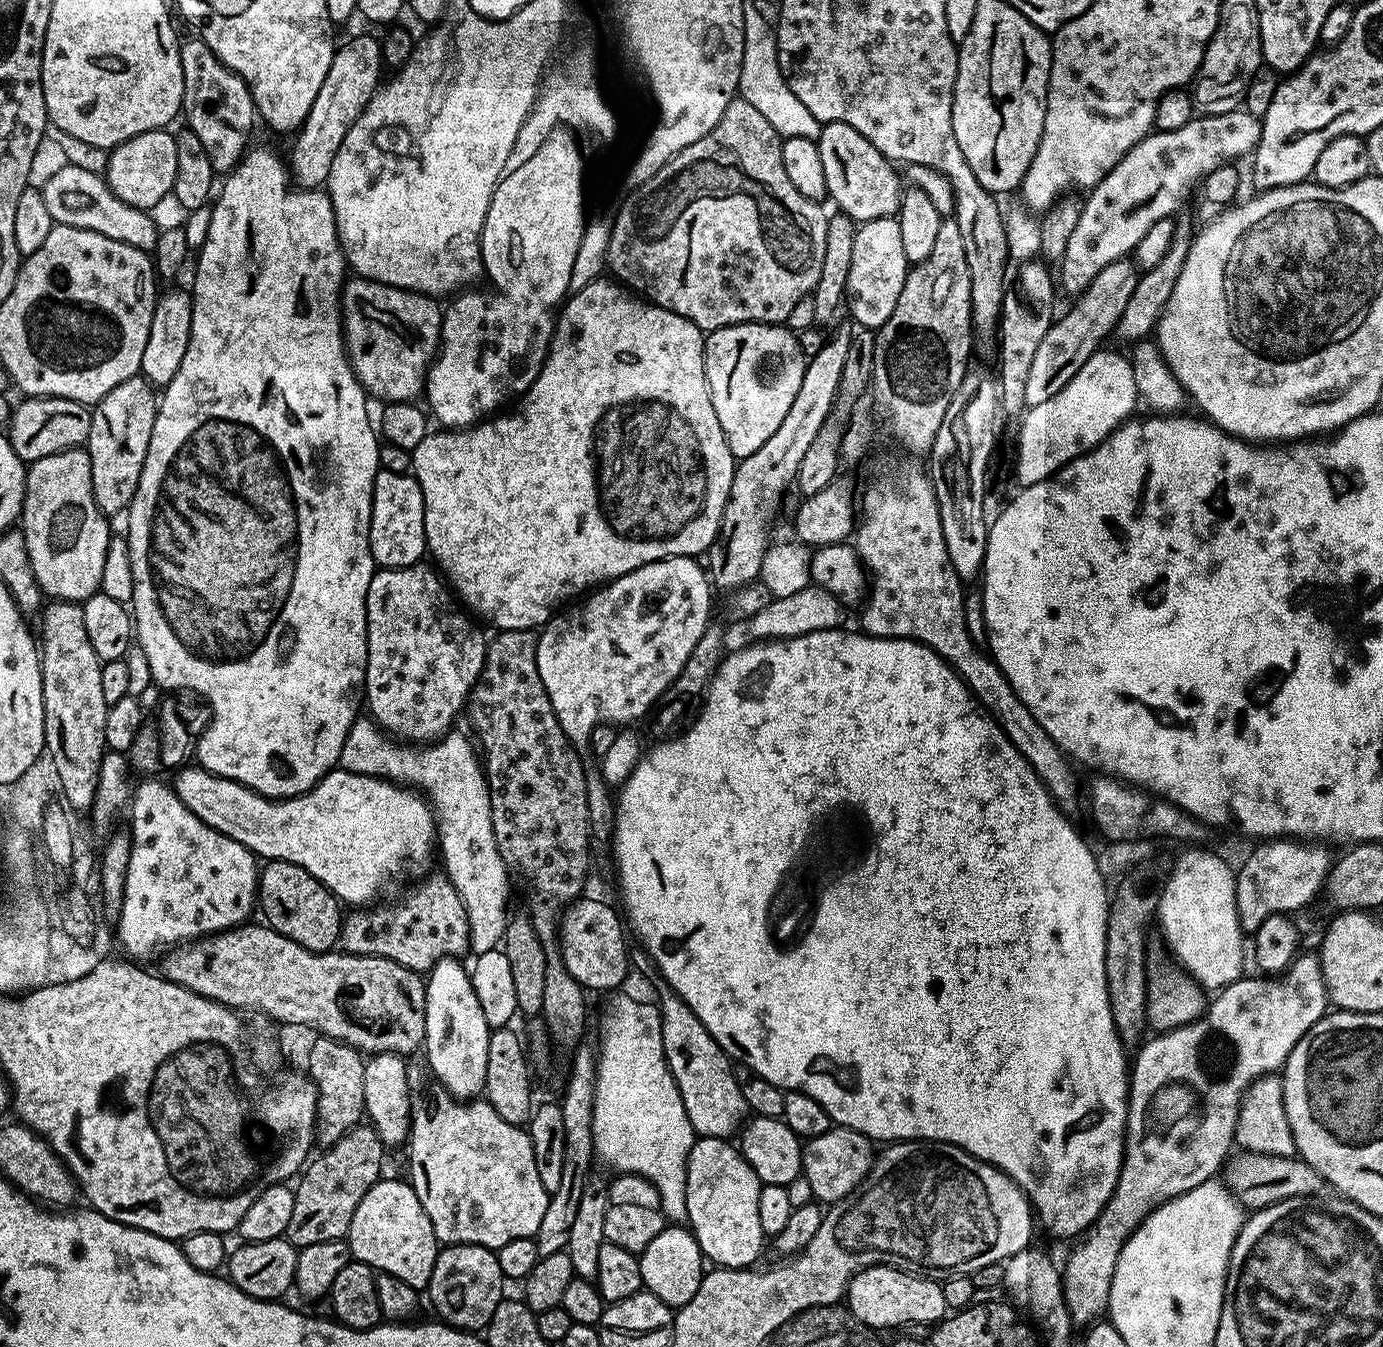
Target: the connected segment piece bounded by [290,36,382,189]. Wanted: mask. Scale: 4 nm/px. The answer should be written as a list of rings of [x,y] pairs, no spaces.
[[[356,36],[333,51],[330,74],[326,74],[326,82],[322,82],[322,90],[318,90],[310,114],[294,136],[296,145],[292,148],[290,168],[299,187],[319,189],[327,185],[330,166],[334,166],[334,154],[338,154],[346,130],[358,122],[362,110],[381,87],[380,68],[380,40],[377,37]]]

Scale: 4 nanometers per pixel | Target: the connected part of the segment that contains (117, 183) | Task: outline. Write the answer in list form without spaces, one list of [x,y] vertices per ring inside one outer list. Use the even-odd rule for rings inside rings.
[[[171,131],[138,134],[118,147],[111,149],[106,179],[118,199],[132,208],[152,210],[155,204],[169,199],[174,186],[174,174],[178,170],[178,150],[176,137]]]

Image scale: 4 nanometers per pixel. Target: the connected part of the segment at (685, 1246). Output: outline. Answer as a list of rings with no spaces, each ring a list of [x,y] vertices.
[[[666,1226],[662,1230],[662,1234],[658,1234],[658,1238],[654,1238],[654,1242],[650,1242],[650,1246],[646,1246],[638,1256],[641,1285],[658,1298],[662,1298],[662,1302],[666,1302],[673,1310],[683,1308],[685,1304],[690,1302],[690,1298],[694,1298],[694,1294],[698,1294],[698,1286],[703,1282],[706,1273],[704,1264],[706,1265],[706,1257],[701,1252],[695,1236],[687,1227],[672,1228],[672,1226]]]

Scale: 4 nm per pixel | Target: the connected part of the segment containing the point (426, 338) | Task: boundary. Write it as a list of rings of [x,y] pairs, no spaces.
[[[352,278],[344,285],[342,293],[342,319],[344,321],[344,343],[348,353],[348,362],[355,372],[357,380],[364,385],[365,389],[380,402],[412,402],[417,399],[416,395],[425,391],[425,379],[429,372],[434,357],[441,346],[441,317],[442,308],[433,297],[425,296],[422,292],[411,292],[409,288],[395,288],[393,284],[380,284],[376,280],[365,280],[363,278]]]

